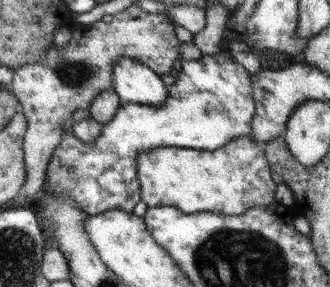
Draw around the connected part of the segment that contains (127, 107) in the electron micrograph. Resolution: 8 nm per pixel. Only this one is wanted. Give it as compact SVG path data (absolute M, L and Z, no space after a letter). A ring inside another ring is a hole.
M223 47L221 53L216 53L216 55L206 55L204 54L201 59L198 61L182 61L182 70L179 76L173 80L167 81L167 99L164 100L164 103L159 106L149 106L142 105L137 103L128 103L122 101L118 111L115 113L115 116L108 122L104 123L100 132L100 135L95 137L93 143L84 143L80 141L79 138L72 132L72 129L69 127L65 130L63 141L59 147L53 152L51 157L51 163L48 164L46 181L50 195L62 195L62 197L68 197L70 201L74 201L76 205L79 205L85 212L88 212L89 215L98 215L108 209L120 209L127 210L132 212L134 206L136 206L140 200L140 184L138 178L138 157L139 153L146 151L147 149L154 149L157 147L178 147L184 146L190 149L199 149L204 151L214 151L215 149L220 149L224 147L227 143L234 141L242 136L252 136L252 113L254 113L255 99L253 98L253 87L251 84L251 79L249 78L247 70L231 56L228 47Z

